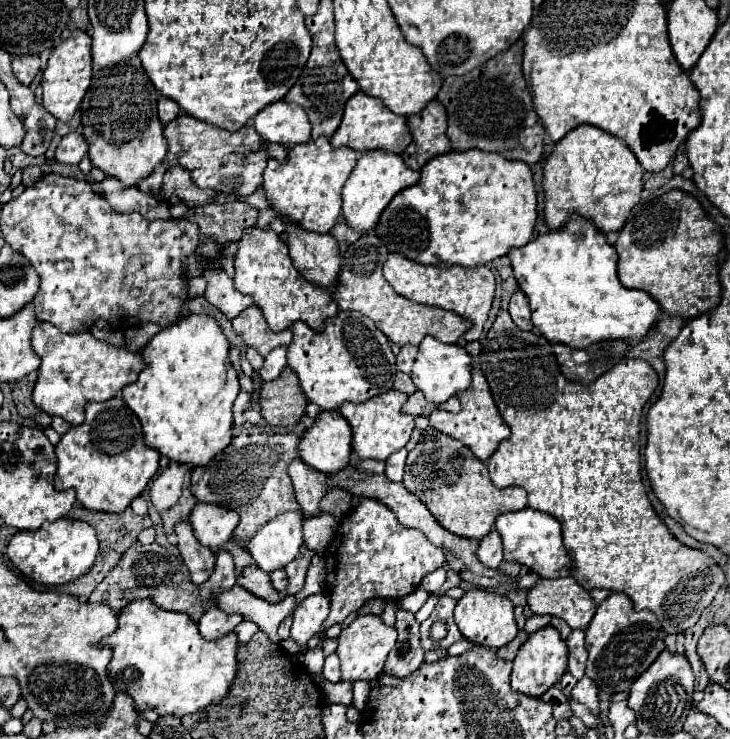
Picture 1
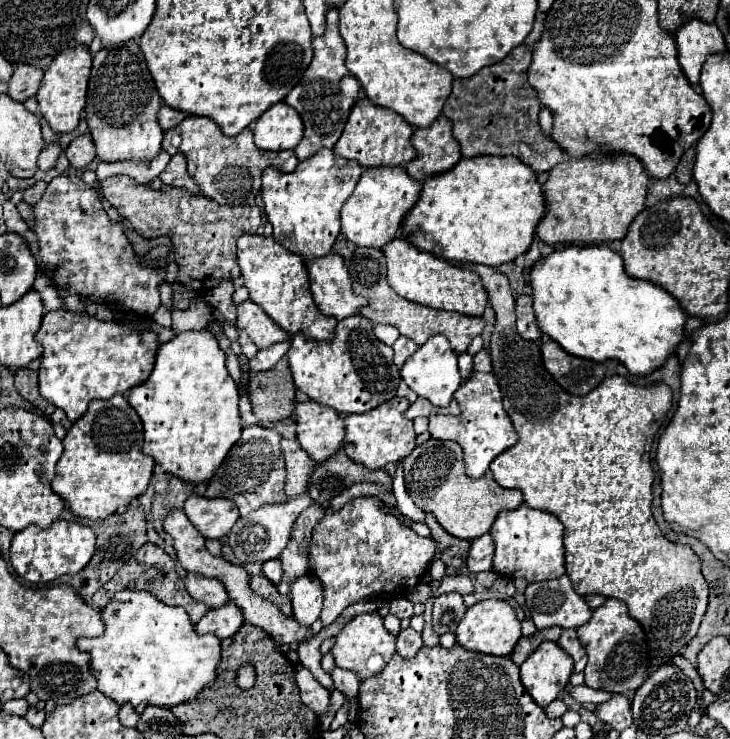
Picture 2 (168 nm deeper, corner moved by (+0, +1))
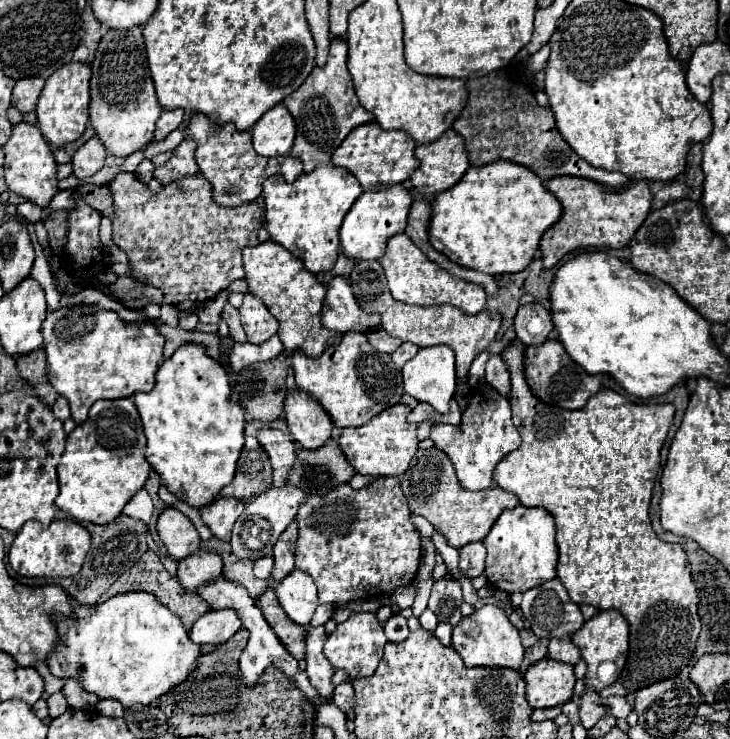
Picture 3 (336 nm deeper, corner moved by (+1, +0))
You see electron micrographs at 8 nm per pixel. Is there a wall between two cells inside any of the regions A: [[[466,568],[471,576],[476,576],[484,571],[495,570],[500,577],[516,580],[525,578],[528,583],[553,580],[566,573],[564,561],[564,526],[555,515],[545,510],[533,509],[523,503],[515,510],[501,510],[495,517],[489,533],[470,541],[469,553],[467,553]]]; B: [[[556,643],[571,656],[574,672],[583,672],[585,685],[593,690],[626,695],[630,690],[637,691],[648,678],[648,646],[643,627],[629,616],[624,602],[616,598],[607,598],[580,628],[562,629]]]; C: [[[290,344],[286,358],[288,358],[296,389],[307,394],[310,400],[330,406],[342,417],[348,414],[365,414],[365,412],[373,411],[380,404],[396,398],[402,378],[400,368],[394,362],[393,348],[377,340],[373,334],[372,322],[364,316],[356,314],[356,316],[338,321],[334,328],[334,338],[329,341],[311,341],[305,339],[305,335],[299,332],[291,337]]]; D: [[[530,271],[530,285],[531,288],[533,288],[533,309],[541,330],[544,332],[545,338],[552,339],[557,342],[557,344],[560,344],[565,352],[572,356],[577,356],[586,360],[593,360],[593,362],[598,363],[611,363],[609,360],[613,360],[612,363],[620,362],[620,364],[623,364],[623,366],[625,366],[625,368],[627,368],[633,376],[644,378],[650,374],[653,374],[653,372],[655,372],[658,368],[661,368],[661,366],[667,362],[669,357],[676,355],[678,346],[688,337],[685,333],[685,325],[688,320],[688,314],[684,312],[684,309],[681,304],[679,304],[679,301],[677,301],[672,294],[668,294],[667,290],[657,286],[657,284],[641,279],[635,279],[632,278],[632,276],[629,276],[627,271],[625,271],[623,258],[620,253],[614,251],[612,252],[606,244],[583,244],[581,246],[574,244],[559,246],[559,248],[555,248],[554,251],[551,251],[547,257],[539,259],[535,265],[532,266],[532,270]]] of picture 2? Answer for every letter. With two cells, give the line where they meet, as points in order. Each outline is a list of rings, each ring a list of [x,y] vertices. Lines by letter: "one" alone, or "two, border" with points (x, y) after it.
A: two, border (490, 532), (493, 545), (493, 569)
B: two, border (576, 629), (578, 641), (586, 651), (587, 656), (583, 671)
C: one
D: one

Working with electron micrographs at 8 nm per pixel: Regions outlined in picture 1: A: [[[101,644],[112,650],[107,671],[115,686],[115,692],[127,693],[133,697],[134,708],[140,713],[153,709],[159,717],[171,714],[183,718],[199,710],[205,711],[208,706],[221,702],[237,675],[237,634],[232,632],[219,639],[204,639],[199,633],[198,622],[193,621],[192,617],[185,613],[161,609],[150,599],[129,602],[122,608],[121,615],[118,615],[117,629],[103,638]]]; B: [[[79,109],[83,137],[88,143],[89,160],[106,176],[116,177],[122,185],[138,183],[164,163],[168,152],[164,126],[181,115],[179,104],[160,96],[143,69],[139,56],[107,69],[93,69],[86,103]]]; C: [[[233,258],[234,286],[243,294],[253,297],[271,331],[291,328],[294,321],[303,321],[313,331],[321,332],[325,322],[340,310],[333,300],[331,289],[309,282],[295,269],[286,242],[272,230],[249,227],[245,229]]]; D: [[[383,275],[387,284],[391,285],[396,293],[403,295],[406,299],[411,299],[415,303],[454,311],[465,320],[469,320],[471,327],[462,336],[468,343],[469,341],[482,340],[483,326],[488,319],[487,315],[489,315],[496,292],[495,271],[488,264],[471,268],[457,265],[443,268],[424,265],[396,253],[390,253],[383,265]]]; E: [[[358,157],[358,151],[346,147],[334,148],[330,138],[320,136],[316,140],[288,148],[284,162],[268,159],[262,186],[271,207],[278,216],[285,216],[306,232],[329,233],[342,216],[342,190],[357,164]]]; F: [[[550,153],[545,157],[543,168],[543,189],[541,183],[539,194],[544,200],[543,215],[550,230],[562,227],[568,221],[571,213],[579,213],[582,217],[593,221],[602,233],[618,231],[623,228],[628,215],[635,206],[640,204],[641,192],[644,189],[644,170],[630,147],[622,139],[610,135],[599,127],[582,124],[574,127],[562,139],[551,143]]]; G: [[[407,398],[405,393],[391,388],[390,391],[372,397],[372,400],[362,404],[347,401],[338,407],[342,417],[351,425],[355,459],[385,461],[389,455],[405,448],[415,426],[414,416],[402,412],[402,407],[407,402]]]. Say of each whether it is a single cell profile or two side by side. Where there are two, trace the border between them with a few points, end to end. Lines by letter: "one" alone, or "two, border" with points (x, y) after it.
A: one
B: two, border (160, 96), (155, 105), (158, 118), (164, 125)
C: one
D: one
E: one
F: one
G: one

